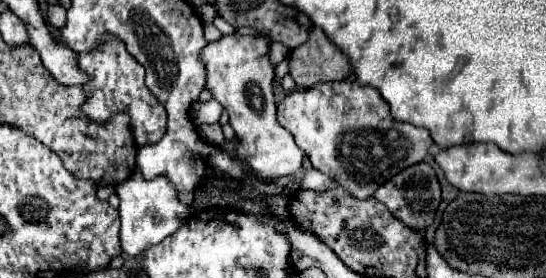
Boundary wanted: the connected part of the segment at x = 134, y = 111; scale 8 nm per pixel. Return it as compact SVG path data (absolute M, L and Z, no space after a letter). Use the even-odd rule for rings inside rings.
M105 36L105 44L99 48L79 54L79 66L91 74L91 80L83 86L89 94L83 114L91 120L103 124L111 114L127 112L131 116L131 132L139 146L159 142L167 132L167 114L161 102L145 86L145 70L137 60L125 50L123 42L117 42L113 36Z

